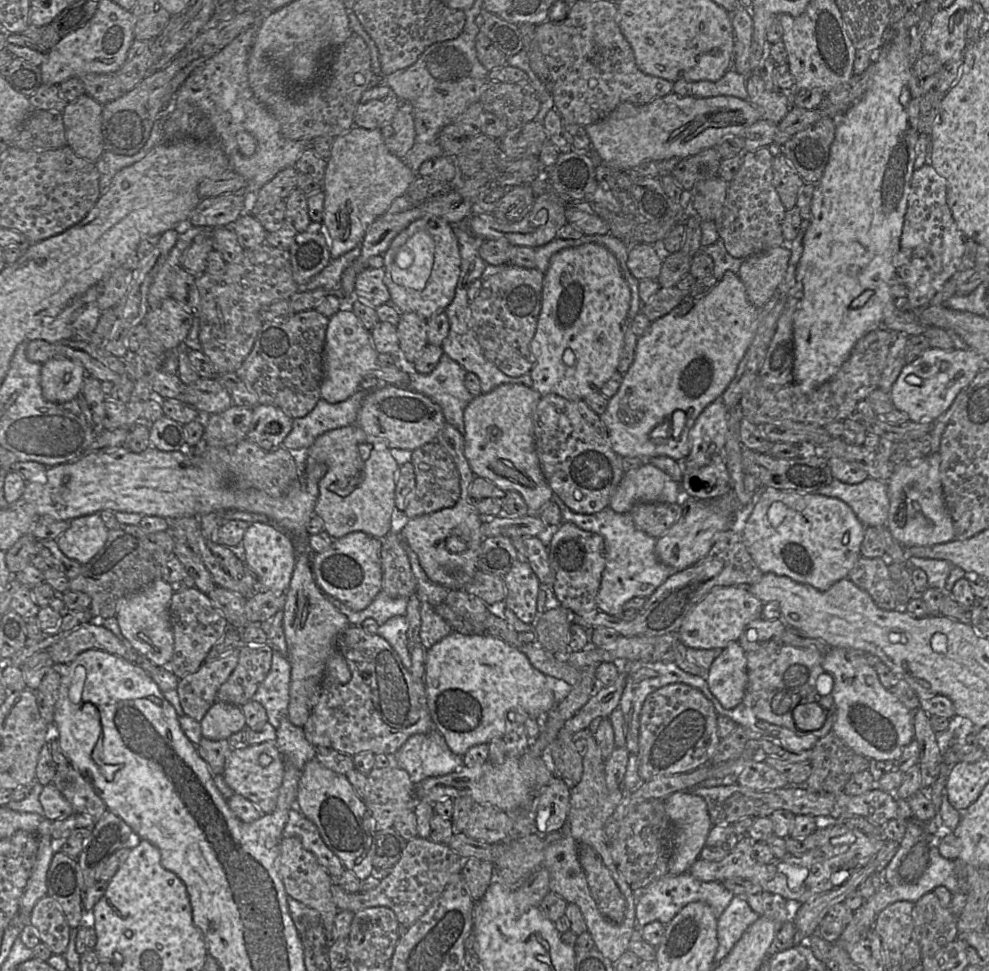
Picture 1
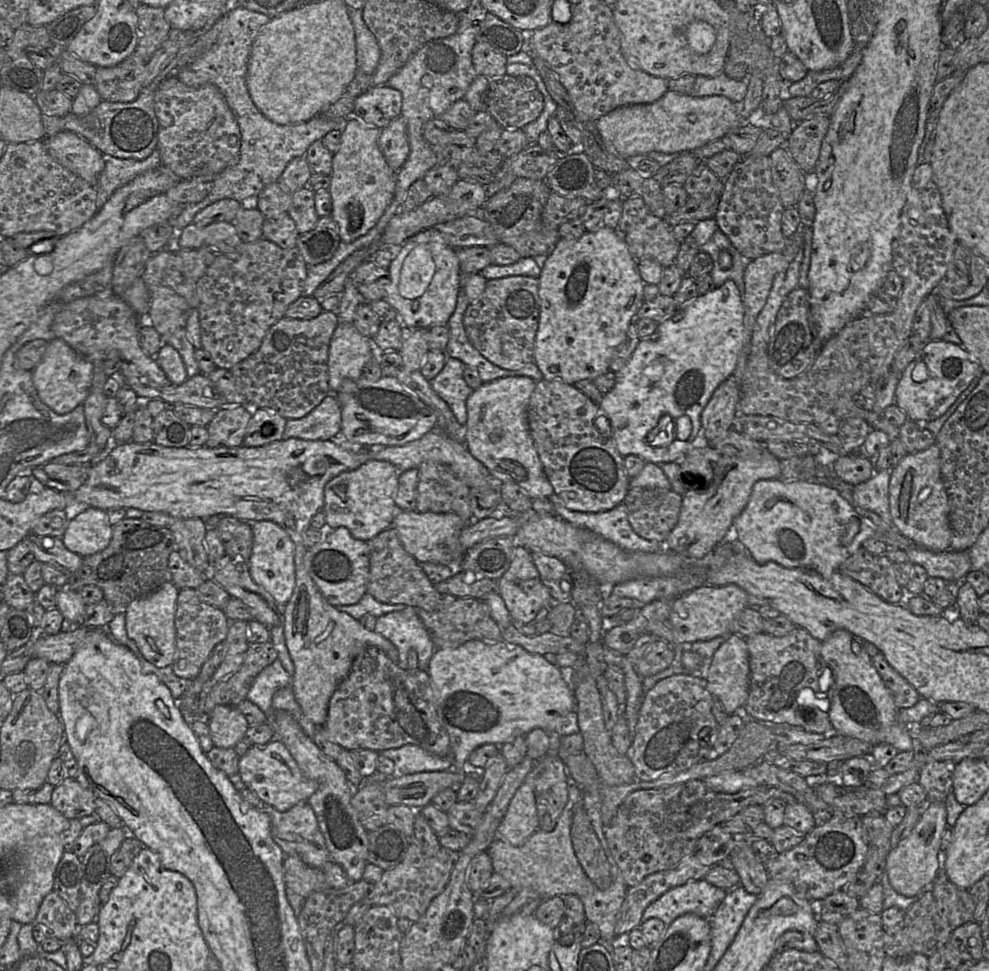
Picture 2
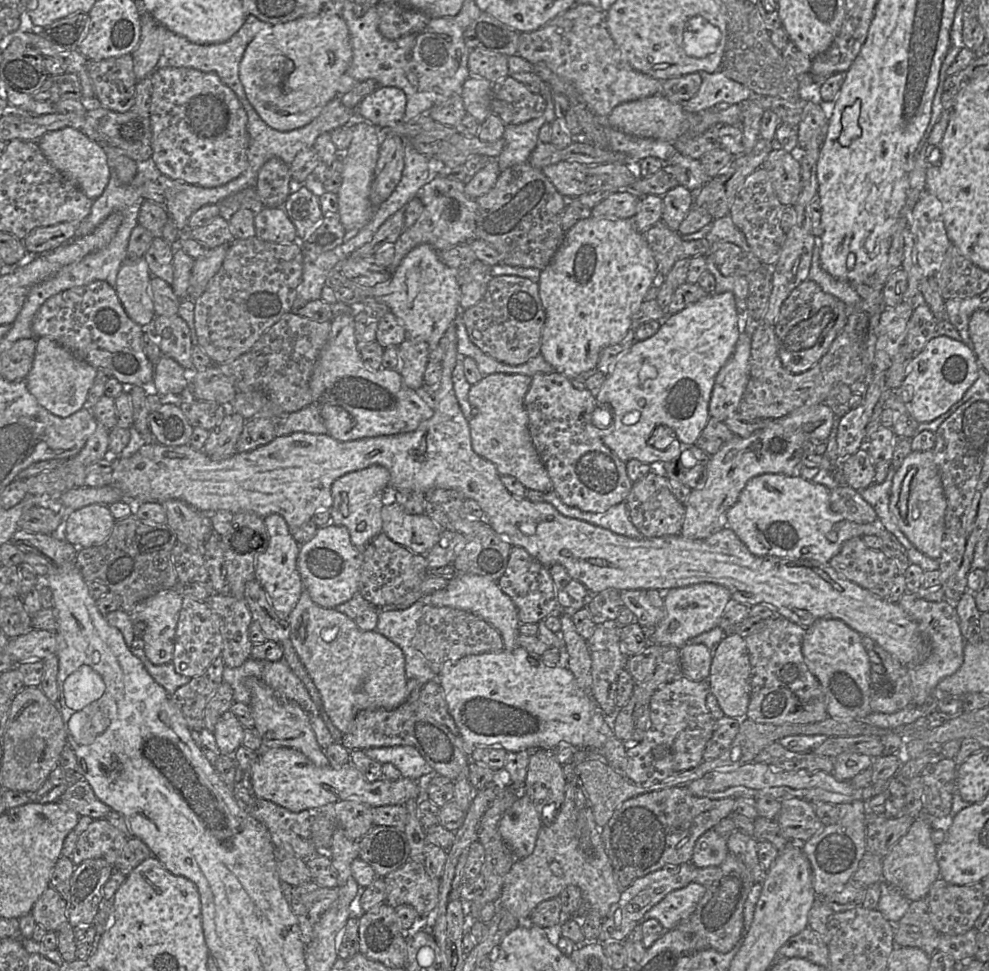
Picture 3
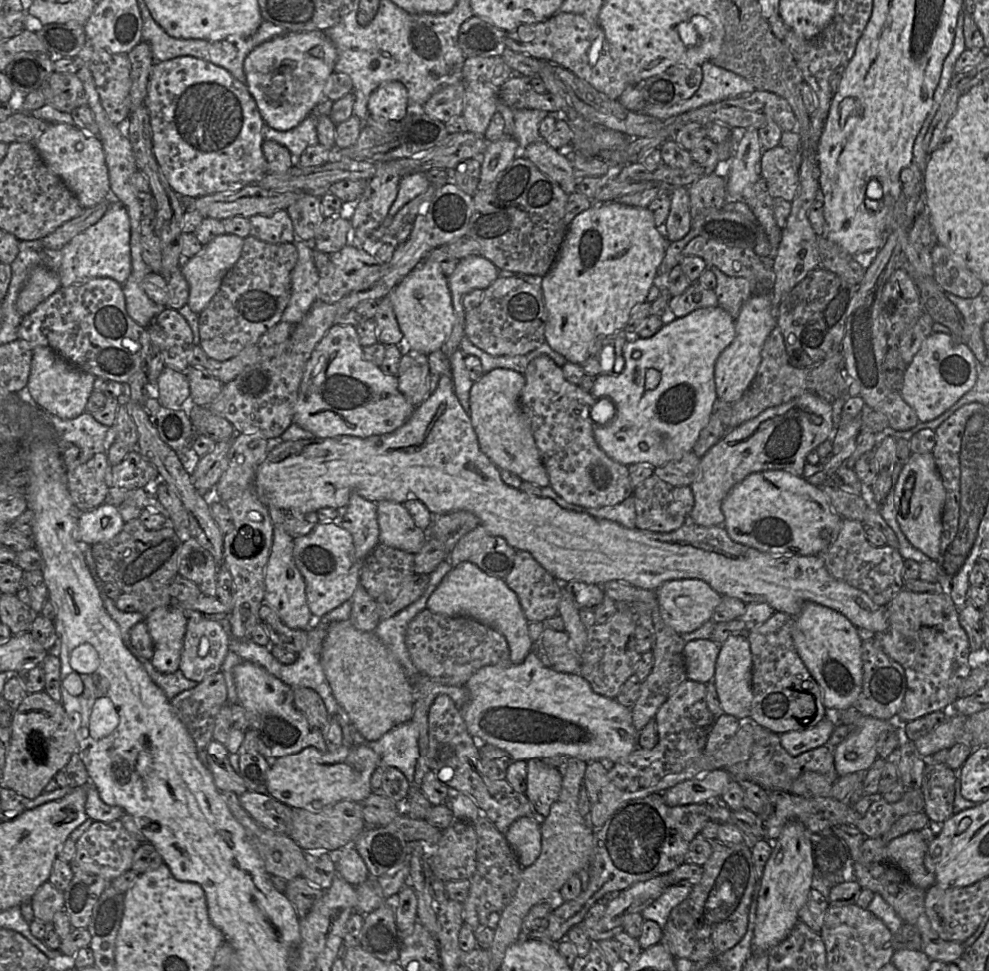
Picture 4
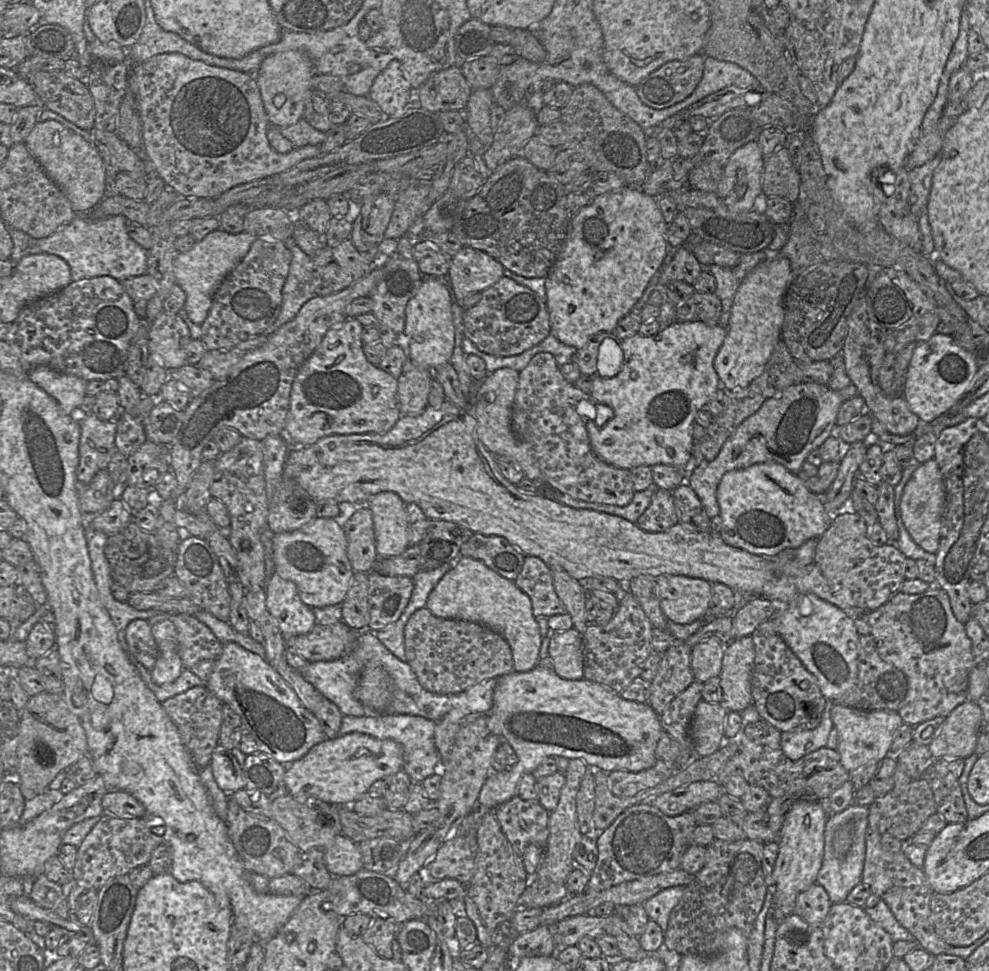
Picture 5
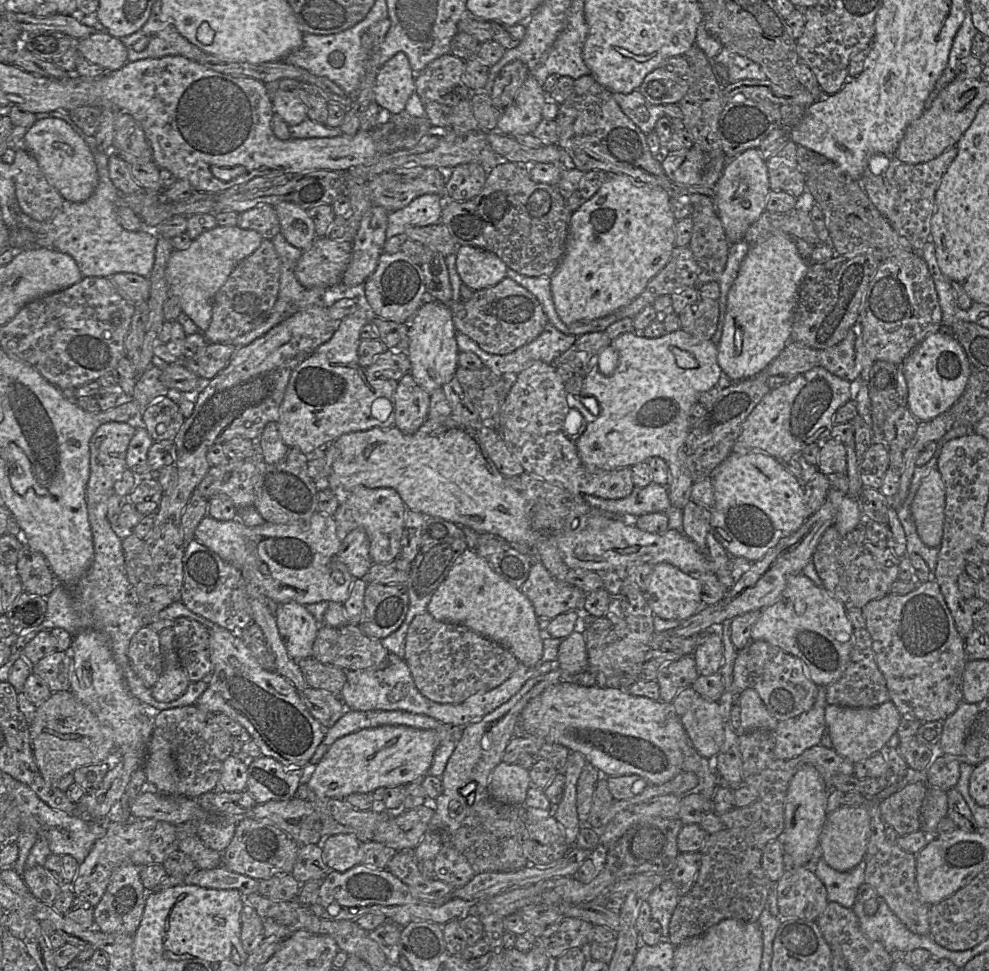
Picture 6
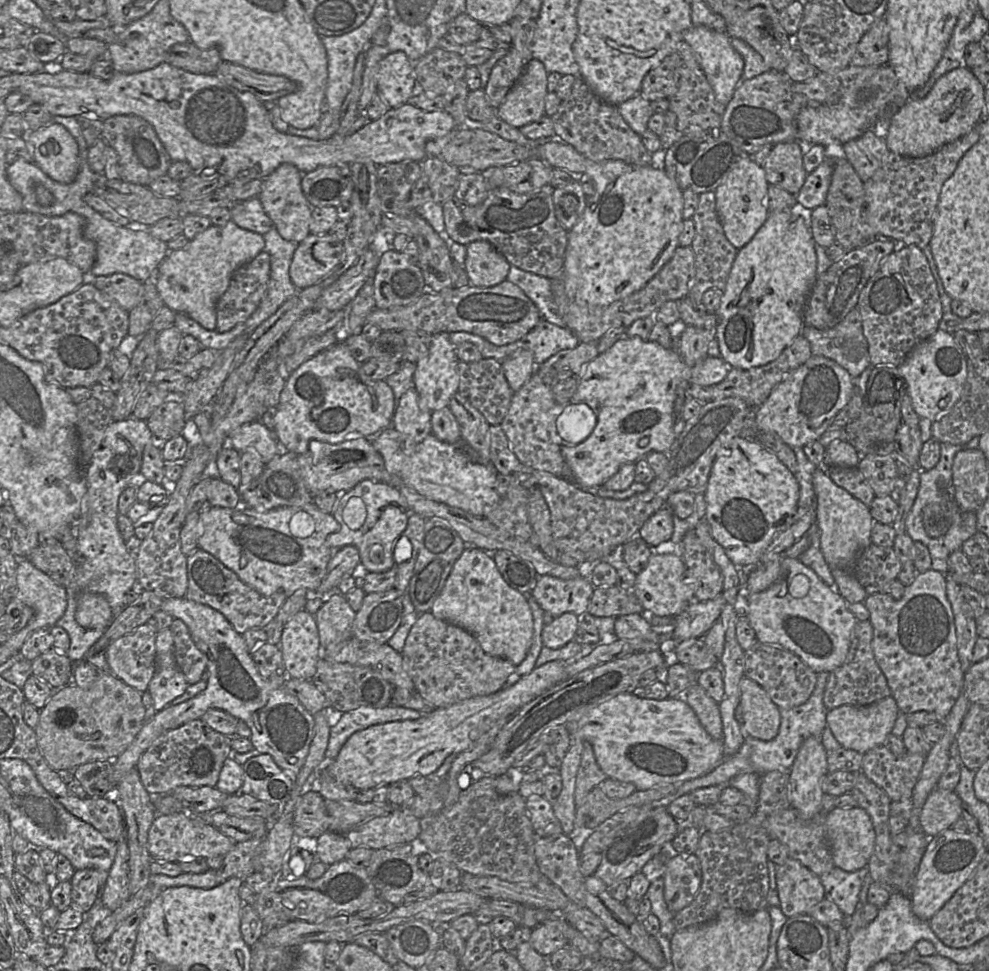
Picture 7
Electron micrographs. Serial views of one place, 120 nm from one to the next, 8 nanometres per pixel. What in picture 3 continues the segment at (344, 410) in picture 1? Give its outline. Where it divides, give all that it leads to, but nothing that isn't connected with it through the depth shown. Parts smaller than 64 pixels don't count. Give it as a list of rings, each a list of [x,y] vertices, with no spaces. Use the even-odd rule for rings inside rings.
[[[310,404],[300,411],[288,414],[282,422],[277,423],[275,436],[285,436],[294,432],[310,434],[327,433],[317,404]]]

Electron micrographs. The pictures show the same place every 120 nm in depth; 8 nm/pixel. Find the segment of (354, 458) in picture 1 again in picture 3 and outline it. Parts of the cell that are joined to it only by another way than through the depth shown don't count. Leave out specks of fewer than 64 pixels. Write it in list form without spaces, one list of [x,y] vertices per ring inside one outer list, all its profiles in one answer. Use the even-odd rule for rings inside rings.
[[[372,465],[341,476],[331,486],[333,497],[333,506],[330,509],[331,523],[337,526],[345,526],[349,530],[352,544],[357,548],[364,549],[371,540],[382,532],[383,520],[381,511],[386,505],[389,482],[390,472],[381,465]],[[342,493],[346,493],[348,498],[349,514],[346,517],[342,515],[340,510]],[[361,522],[366,523],[366,528],[364,531],[359,532],[357,526]]]

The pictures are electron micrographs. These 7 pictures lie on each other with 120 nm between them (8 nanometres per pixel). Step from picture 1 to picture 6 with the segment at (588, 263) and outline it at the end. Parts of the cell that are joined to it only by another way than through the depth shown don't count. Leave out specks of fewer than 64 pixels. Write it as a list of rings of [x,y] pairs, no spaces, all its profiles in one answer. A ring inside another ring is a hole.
[[[607,174],[607,179],[598,192],[573,213],[565,253],[559,266],[550,277],[555,309],[563,323],[569,325],[581,320],[593,320],[613,314],[616,310],[630,304],[637,298],[650,280],[666,266],[675,248],[675,224],[677,222],[671,209],[671,199],[661,187],[637,181],[624,174]]]

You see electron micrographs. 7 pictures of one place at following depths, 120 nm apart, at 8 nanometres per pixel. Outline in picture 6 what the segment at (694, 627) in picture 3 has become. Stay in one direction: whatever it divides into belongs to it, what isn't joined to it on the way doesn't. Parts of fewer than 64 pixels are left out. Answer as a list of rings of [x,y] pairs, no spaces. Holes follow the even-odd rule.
[[[666,562],[654,565],[645,598],[653,614],[666,620],[683,621],[705,607],[701,599],[698,575],[687,574]]]

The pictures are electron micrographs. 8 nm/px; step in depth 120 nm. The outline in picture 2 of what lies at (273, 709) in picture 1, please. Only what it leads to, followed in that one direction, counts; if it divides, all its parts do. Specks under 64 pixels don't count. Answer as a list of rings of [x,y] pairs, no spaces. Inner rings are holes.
[[[277,658],[265,667],[254,679],[246,700],[255,704],[266,715],[267,721],[272,714],[272,698],[276,691],[290,686],[292,676],[282,666]]]

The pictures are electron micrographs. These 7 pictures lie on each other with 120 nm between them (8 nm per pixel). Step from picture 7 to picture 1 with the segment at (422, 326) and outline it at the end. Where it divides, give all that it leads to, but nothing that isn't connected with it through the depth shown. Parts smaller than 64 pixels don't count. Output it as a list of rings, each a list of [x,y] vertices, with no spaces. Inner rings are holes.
[[[512,264],[483,280],[481,289],[470,302],[471,328],[484,356],[510,377],[520,377],[532,369],[531,341],[542,308],[544,274],[537,268]]]

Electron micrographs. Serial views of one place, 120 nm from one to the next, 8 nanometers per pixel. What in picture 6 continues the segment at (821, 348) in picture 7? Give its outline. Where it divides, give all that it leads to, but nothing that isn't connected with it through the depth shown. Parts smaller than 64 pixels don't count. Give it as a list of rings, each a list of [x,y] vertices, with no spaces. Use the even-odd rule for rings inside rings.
[[[853,329],[837,345],[825,350],[818,350],[820,365],[830,373],[849,382],[859,378],[859,366],[855,362],[856,334]]]

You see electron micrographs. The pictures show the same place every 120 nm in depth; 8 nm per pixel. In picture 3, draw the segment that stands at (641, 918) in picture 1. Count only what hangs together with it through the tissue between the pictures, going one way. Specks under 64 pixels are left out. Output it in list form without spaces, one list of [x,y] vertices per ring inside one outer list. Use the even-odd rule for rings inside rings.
[[[696,882],[673,890],[644,914],[642,923],[649,919],[656,919],[664,931],[675,928],[695,911],[705,891],[706,887]]]

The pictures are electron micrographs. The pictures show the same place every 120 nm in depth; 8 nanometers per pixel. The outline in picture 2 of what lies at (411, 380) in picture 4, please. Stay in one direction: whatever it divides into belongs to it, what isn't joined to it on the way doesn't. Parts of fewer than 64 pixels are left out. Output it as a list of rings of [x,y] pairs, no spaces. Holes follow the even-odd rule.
[[[402,325],[402,344],[399,353],[402,367],[417,371],[421,369],[428,353],[429,329],[412,329]]]

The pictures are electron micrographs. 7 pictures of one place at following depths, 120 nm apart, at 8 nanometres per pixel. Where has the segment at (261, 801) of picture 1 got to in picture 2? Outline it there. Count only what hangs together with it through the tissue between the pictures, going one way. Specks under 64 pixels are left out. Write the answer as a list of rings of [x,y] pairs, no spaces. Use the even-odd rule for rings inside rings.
[[[272,739],[263,746],[252,745],[239,758],[240,775],[245,787],[254,792],[262,803],[285,812],[308,798],[318,789],[318,782],[305,778],[282,742]]]

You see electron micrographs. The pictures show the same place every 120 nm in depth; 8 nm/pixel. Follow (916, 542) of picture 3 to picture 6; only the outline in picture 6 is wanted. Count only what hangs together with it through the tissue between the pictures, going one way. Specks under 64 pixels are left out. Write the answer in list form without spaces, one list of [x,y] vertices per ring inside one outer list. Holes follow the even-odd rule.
[[[937,468],[921,481],[910,511],[917,534],[928,547],[939,547],[944,530],[945,485]]]

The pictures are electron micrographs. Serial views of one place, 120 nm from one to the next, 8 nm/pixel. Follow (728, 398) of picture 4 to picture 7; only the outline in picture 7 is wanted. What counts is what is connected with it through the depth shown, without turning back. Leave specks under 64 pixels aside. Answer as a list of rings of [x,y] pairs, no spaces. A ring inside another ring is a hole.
[[[798,203],[788,210],[770,212],[751,241],[737,251],[716,313],[716,339],[721,358],[733,368],[750,369],[777,359],[804,326],[803,311],[817,279],[817,256],[811,232],[811,210]]]

